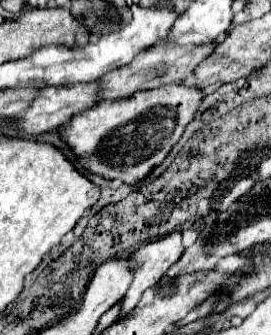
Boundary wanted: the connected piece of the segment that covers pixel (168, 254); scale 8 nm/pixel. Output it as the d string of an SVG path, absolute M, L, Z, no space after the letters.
M173 232L157 242L147 242L133 252L129 260L133 282L121 298L119 318L125 318L139 304L141 294L149 286L155 286L155 282L161 280L161 276L181 258L181 254L181 232Z

